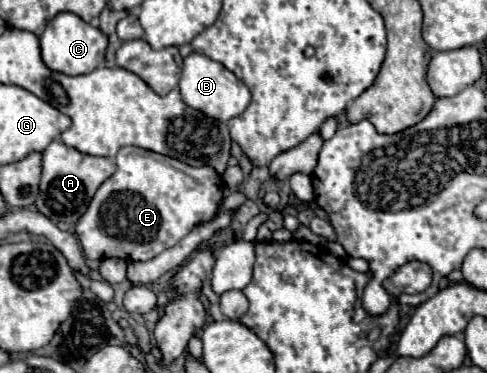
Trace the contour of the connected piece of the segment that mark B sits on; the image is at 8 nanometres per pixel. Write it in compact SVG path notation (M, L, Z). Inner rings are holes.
M197 52L189 54L183 62L179 90L181 90L185 104L221 122L227 122L233 116L239 116L251 102L251 90L233 72L229 72L223 64L211 60L209 56L203 56Z

